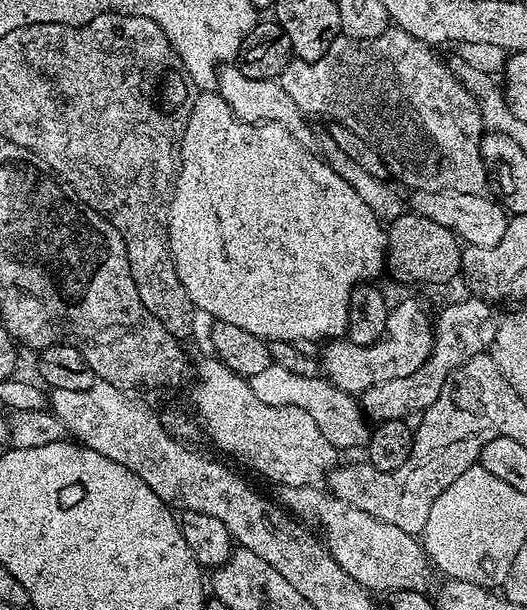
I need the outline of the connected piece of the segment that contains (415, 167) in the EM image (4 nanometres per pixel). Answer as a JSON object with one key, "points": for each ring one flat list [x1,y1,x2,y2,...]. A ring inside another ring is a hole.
{"points":[[389,27,372,40,354,40,340,35,319,60,293,58,277,79,308,117,328,116,328,121,345,126,357,138,365,138,386,162,387,172,395,175,404,189,415,192,456,192,483,194,489,188,489,173,481,158,484,134,479,104,430,44,413,38,405,30]]}

